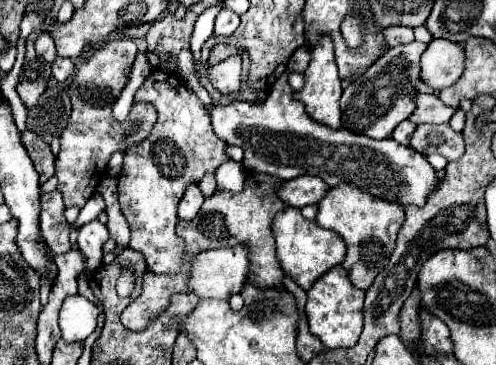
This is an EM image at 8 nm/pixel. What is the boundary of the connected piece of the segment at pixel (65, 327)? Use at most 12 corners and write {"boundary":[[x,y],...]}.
{"boundary":[[81,294],[59,312],[61,338],[83,342],[97,326],[99,308]]}

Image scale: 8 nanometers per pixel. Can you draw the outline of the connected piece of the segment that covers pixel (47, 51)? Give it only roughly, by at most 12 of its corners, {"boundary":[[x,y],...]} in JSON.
{"boundary":[[47,32],[35,40],[35,50],[49,64],[57,58],[53,38]]}

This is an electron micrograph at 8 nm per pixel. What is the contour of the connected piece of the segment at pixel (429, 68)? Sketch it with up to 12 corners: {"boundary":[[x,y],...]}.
{"boundary":[[433,40],[421,56],[421,80],[433,90],[463,74],[463,48]]}

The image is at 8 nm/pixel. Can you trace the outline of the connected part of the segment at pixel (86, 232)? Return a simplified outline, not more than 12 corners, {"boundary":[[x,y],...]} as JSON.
{"boundary":[[99,220],[79,228],[85,272],[101,266],[109,230]]}

